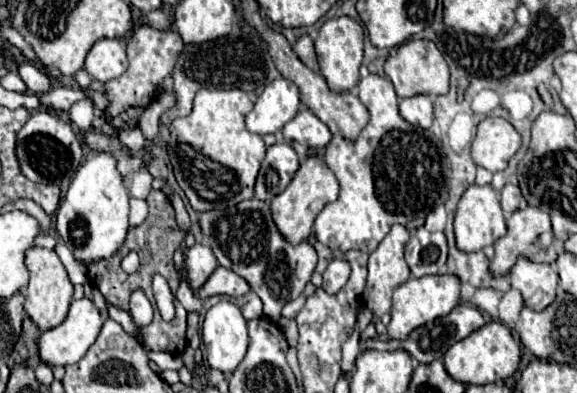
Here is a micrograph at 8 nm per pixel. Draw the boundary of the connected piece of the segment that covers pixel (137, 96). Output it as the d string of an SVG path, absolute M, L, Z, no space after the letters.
M142 25L134 29L132 37L128 39L128 69L124 75L112 79L106 83L106 95L110 99L110 105L106 109L106 119L116 129L128 129L134 127L142 109L152 103L156 97L156 87L164 77L172 73L172 67L176 63L176 57L180 49L184 47L178 31L156 31L148 25Z

